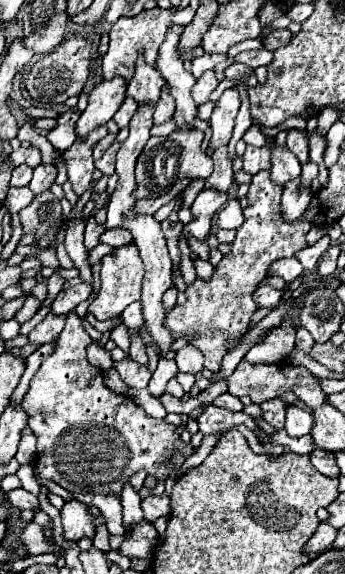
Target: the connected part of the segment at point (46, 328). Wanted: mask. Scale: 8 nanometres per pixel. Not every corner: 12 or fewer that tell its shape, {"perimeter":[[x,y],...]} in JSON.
{"perimeter":[[50,312],[29,334],[30,343],[57,341],[65,315]]}

